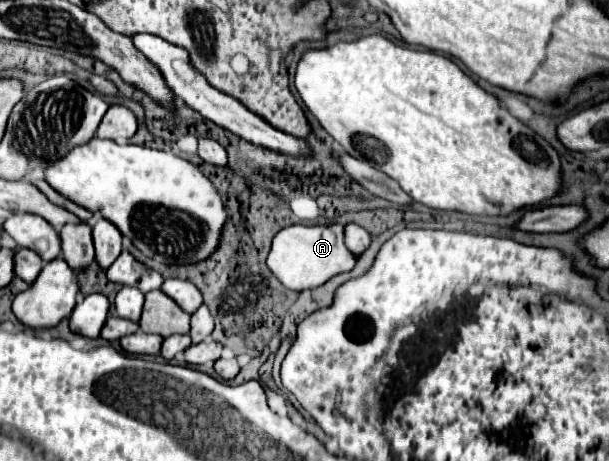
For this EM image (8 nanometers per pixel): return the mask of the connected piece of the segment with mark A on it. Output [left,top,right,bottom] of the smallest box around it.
[267,225,357,291]

